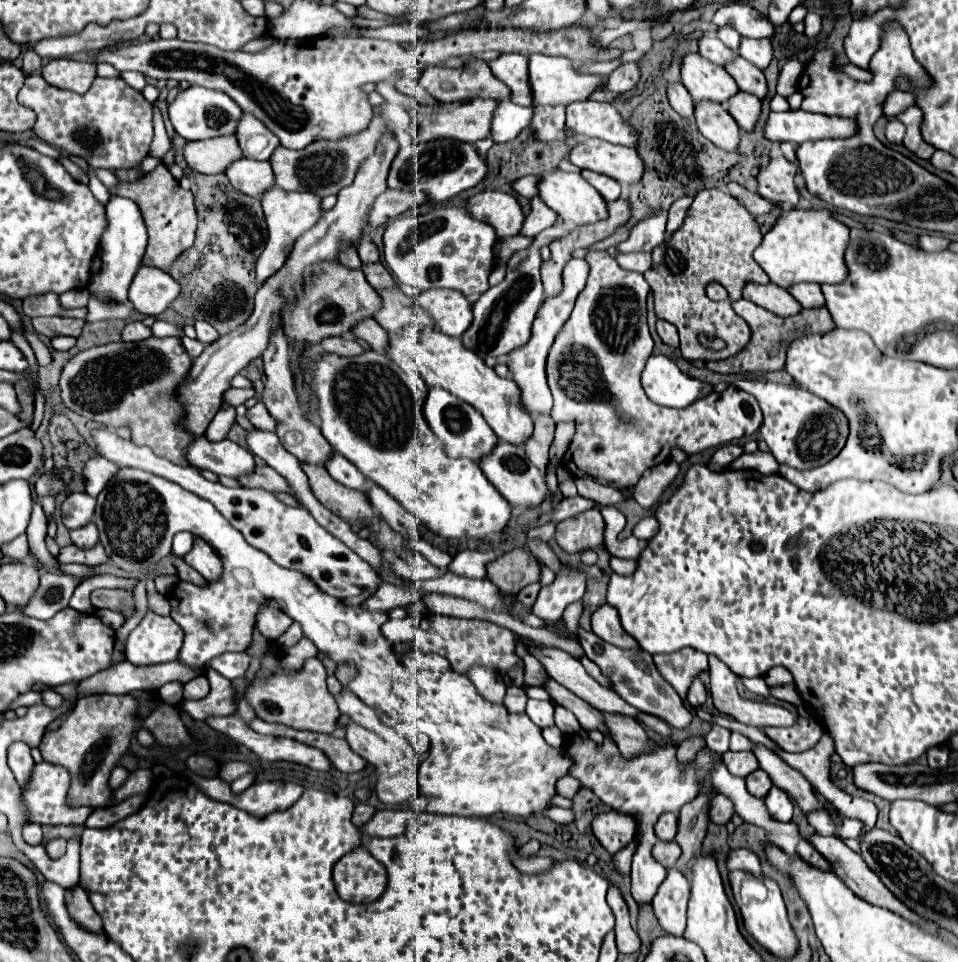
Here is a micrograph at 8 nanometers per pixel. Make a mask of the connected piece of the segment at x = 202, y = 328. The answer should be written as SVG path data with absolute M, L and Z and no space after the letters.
M196 321L194 325L196 333L198 333L198 341L202 341L204 345L210 345L218 339L218 333L214 331L214 327L210 323L204 323L204 321Z

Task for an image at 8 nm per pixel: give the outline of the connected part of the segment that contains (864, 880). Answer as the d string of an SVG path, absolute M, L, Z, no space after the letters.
M814 833L814 835L806 837L806 841L810 841L810 845L812 845L816 851L820 851L820 855L824 855L824 859L832 865L832 871L848 885L848 889L850 889L854 895L858 895L860 899L864 899L864 901L868 901L868 903L880 905L880 907L884 907L884 909L890 909L890 911L902 915L904 919L908 919L908 921L912 921L912 923L914 923L914 921L922 921L920 917L912 915L912 913L908 911L908 907L904 907L902 903L898 903L898 899L882 885L882 881L878 879L878 875L864 863L864 859L862 859L858 853L854 853L852 849L848 849L838 837L822 837L822 835Z

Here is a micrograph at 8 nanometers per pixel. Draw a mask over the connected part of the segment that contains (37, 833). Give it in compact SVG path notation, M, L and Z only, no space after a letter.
M34 823L24 825L22 837L24 837L24 841L26 841L28 845L40 845L40 843L42 843L42 827L40 827L40 825L34 825Z

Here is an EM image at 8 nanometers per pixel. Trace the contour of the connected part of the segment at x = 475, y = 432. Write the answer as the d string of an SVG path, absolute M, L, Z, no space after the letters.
M430 387L426 405L424 405L424 415L426 415L432 431L444 441L446 453L450 457L468 457L478 463L498 443L496 433L488 427L488 423L484 423L484 417L478 409L470 407L468 403L458 401L454 395L450 395L448 391L444 391L440 387Z

